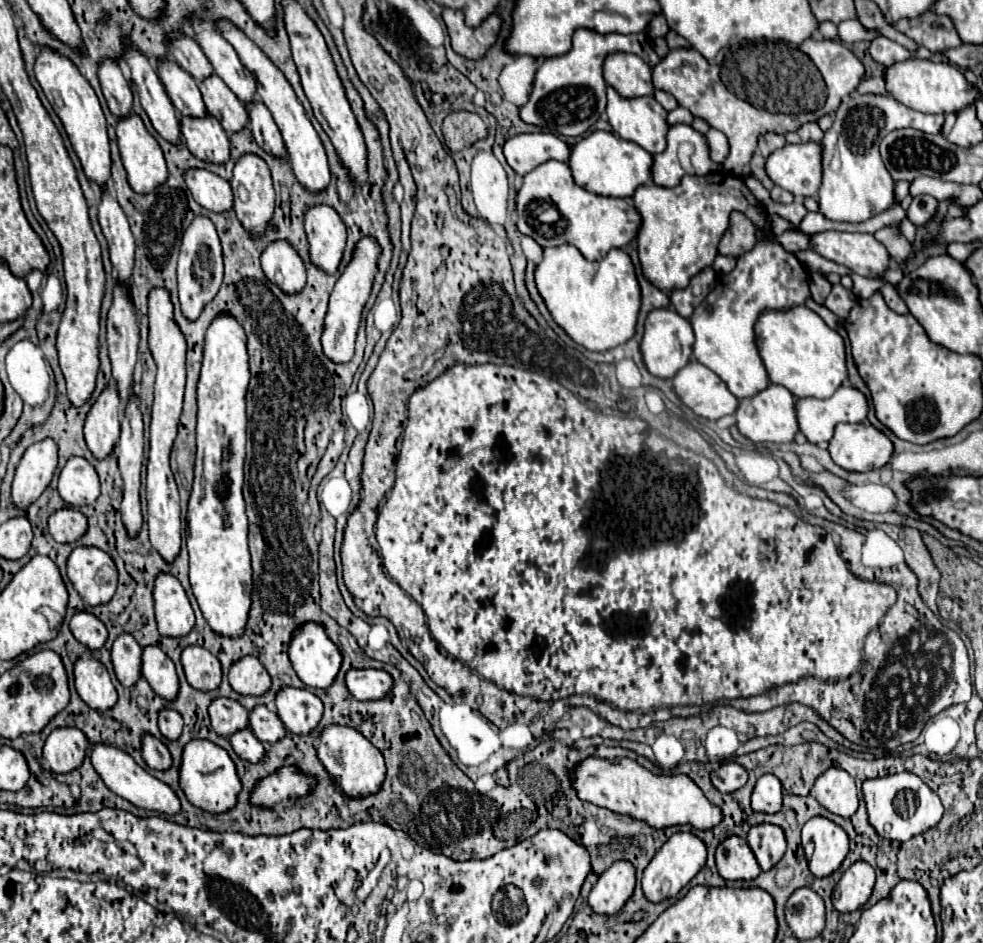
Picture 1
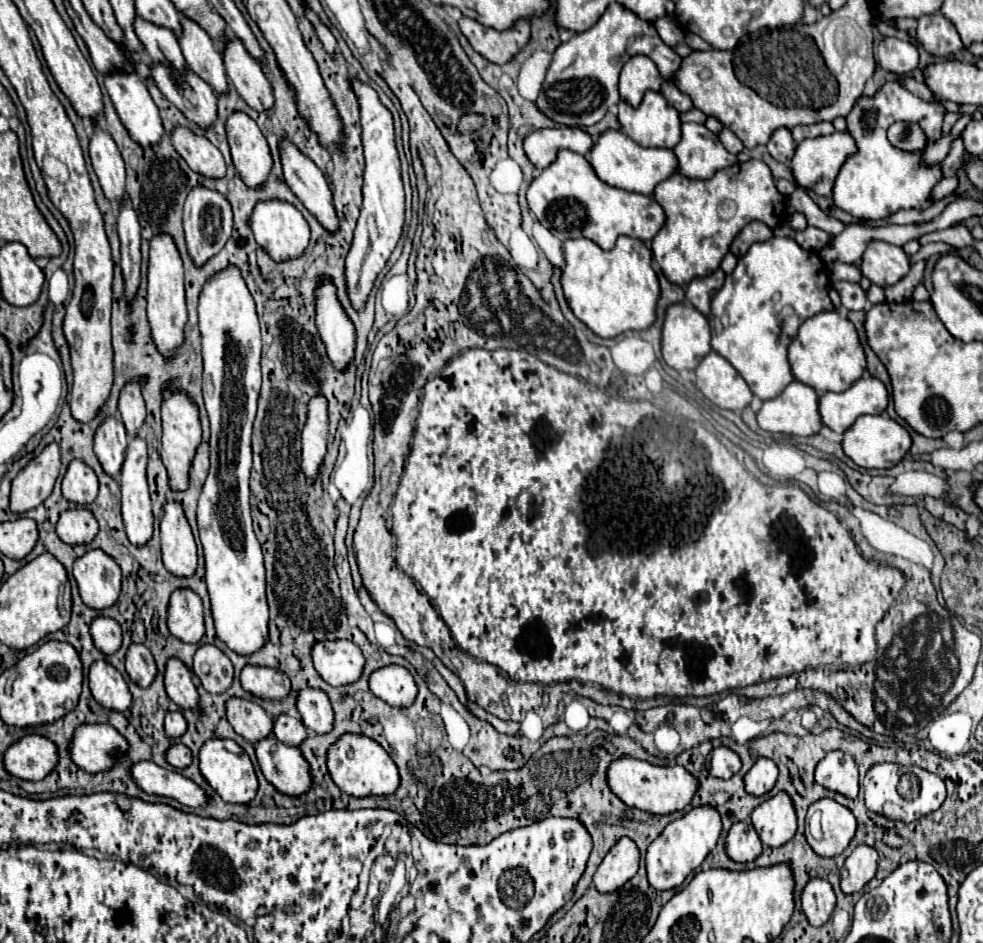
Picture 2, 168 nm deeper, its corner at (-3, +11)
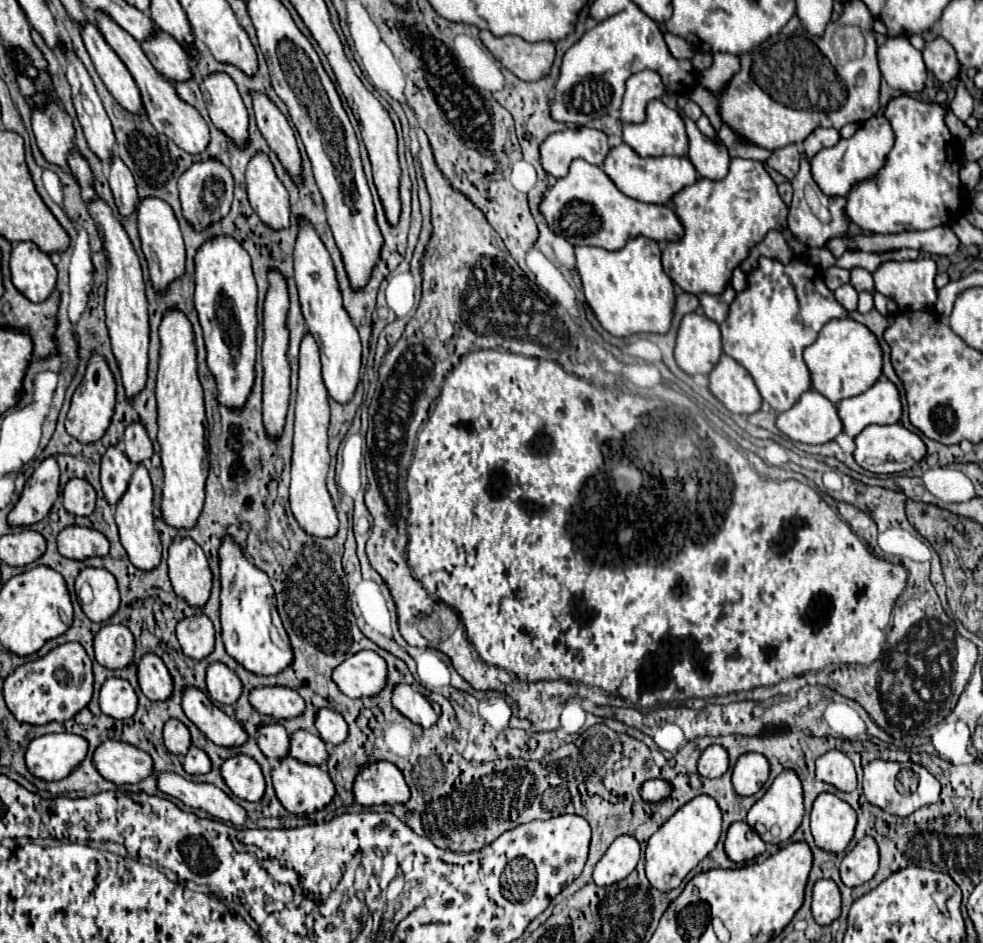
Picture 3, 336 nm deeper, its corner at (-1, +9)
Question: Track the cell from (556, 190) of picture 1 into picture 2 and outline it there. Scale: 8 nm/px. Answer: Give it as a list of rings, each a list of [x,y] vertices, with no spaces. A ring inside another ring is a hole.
[[[559,149],[553,165],[545,167],[527,189],[529,209],[539,223],[547,227],[557,239],[587,237],[601,249],[609,251],[619,235],[635,239],[653,239],[665,223],[665,213],[653,197],[611,187],[595,175],[589,161],[569,149]]]

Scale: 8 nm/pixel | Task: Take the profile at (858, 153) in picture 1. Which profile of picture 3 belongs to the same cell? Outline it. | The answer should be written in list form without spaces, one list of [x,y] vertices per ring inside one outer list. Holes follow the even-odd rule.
[[[895,97],[885,109],[895,131],[895,145],[875,179],[853,185],[847,195],[847,217],[863,231],[927,231],[951,223],[967,207],[967,189],[959,179],[961,147],[945,125],[945,105],[927,105],[913,97]]]

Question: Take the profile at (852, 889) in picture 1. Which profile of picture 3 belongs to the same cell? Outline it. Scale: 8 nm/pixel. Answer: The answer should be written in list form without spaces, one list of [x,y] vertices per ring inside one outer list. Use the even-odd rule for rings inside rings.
[[[863,837],[841,861],[841,879],[847,887],[869,881],[879,867],[879,849],[875,839]]]

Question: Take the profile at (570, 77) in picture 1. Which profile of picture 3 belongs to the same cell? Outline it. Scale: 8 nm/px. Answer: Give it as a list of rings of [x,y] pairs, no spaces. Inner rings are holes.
[[[631,3],[625,11],[589,29],[579,43],[567,49],[551,101],[551,117],[561,123],[587,125],[593,119],[617,111],[625,93],[625,81],[643,69],[659,73],[665,89],[677,95],[689,95],[699,85],[699,73],[695,73],[691,61],[675,59],[669,53],[659,25]]]

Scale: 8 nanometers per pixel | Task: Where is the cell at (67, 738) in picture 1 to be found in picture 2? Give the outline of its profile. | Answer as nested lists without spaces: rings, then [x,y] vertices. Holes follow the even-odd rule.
[[[105,723],[81,725],[69,741],[71,761],[87,773],[109,771],[119,751],[127,749],[127,741]]]

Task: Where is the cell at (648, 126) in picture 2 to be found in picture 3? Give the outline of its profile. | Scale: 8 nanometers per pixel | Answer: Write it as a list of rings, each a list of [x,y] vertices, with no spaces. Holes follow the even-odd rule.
[[[653,99],[647,105],[647,119],[643,123],[623,125],[623,141],[639,157],[687,155],[685,123],[675,109],[669,109],[659,99]]]

